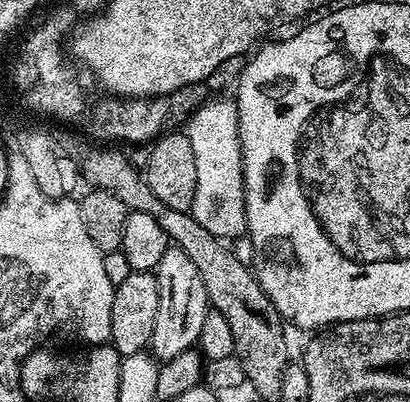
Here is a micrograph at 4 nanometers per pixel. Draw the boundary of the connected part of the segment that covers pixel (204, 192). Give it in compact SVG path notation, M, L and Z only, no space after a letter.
M219 97L214 101L209 101L199 108L185 124L185 134L189 141L190 148L193 149L193 165L196 166L197 181L195 182L194 206L200 207L203 211L208 211L215 218L213 230L220 239L230 240L231 227L242 228L245 220L240 208L227 207L227 199L231 203L238 204L243 195L243 166L239 153L239 118L235 112L235 104L230 98Z

